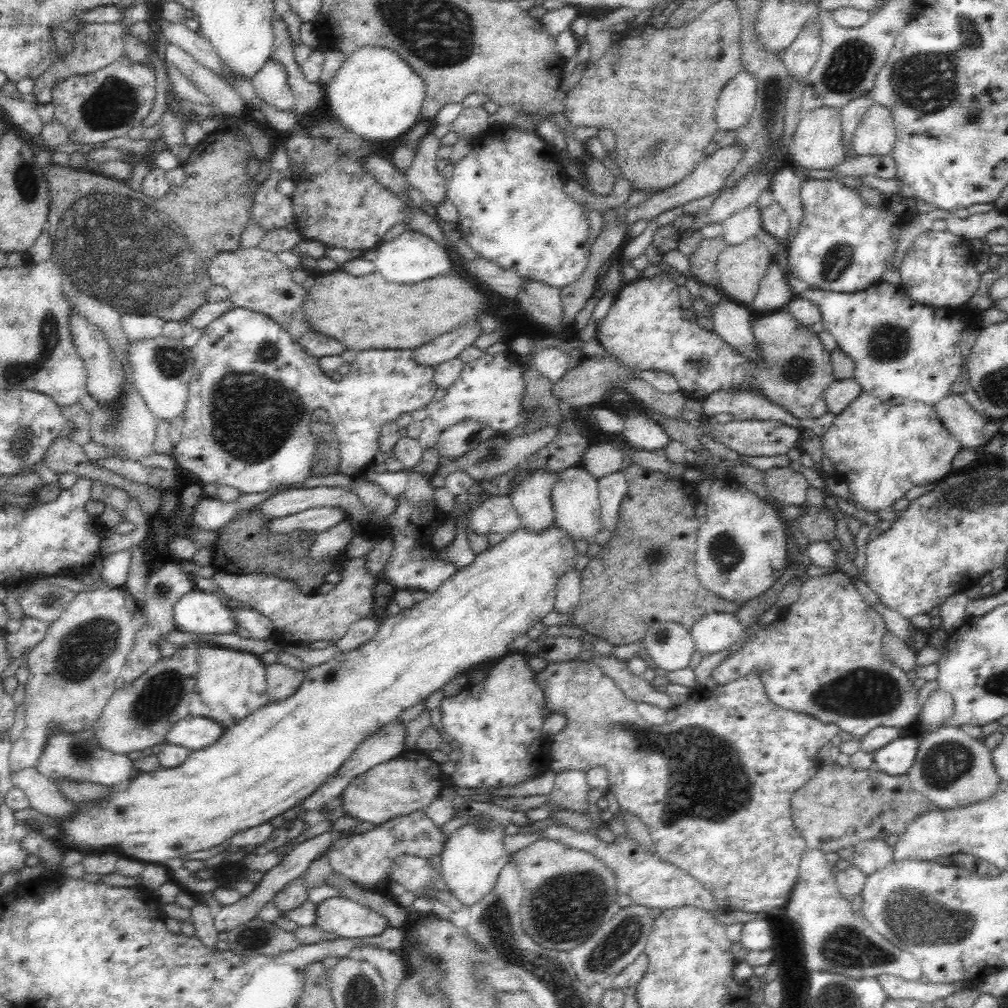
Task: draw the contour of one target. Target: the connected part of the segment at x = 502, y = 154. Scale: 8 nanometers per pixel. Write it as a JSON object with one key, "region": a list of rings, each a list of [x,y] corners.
{"region":[[[499,125],[493,129],[483,130],[482,133],[473,141],[472,149],[469,153],[455,165],[453,165],[453,175],[447,183],[446,198],[452,202],[457,208],[458,220],[455,222],[455,228],[461,234],[461,237],[472,247],[472,250],[479,254],[481,258],[492,263],[498,264],[503,269],[510,269],[518,272],[520,275],[530,281],[544,282],[546,285],[557,288],[565,288],[570,284],[574,284],[585,274],[588,265],[589,251],[586,242],[590,238],[588,231],[590,230],[590,222],[587,210],[583,206],[574,201],[564,190],[564,186],[569,176],[563,169],[557,158],[558,152],[551,148],[550,144],[542,140],[534,131],[514,127],[514,125]]]}

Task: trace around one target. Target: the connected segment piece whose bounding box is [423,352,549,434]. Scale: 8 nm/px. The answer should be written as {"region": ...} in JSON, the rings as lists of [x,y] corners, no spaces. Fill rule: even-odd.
{"region":[[[496,352],[483,354],[480,358],[465,363],[458,378],[446,389],[444,398],[438,402],[428,402],[423,409],[427,418],[434,421],[442,431],[467,421],[489,426],[495,434],[512,432],[526,422],[548,424],[549,416],[543,410],[543,405],[527,412],[523,407],[525,397],[526,387],[521,366],[508,352]]]}

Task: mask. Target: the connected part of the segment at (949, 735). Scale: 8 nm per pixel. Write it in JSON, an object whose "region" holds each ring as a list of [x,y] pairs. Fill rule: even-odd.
{"region":[[[952,724],[921,732],[918,740],[914,764],[906,775],[913,790],[934,802],[941,810],[963,808],[997,794],[1001,781],[993,764],[992,751],[983,744],[982,738],[971,738]]]}

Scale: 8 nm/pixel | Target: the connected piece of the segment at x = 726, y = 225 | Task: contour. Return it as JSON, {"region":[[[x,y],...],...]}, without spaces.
{"region":[[[758,203],[751,204],[738,212],[732,213],[721,223],[722,236],[728,241],[728,244],[735,245],[746,242],[748,238],[756,237],[763,228],[761,208]]]}

